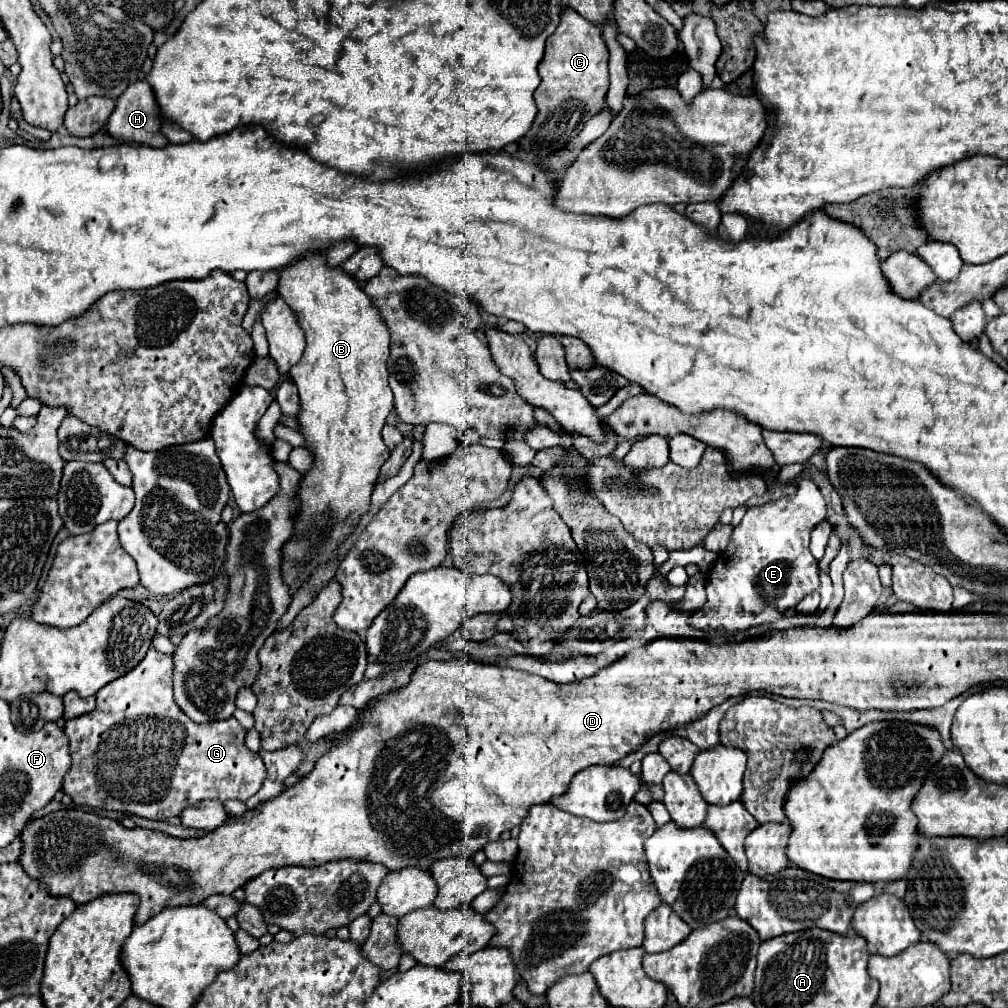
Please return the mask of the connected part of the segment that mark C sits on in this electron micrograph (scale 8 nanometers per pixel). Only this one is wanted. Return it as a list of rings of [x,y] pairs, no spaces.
[[[568,7],[560,15],[560,25],[546,41],[546,53],[538,71],[542,77],[542,83],[534,91],[538,115],[530,131],[518,141],[518,147],[536,159],[566,147],[582,131],[586,119],[604,109],[604,97],[608,93],[608,47],[600,27]]]

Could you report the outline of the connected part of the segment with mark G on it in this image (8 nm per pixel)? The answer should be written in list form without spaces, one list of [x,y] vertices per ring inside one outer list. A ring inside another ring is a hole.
[[[150,647],[150,651],[146,653],[146,659],[142,659],[142,663],[138,667],[134,667],[134,671],[126,673],[122,679],[114,679],[114,683],[108,683],[102,691],[98,691],[94,711],[86,713],[78,719],[66,721],[64,733],[70,741],[72,765],[70,765],[70,771],[66,773],[66,777],[62,781],[62,793],[70,795],[76,805],[88,805],[88,807],[108,809],[108,811],[122,811],[122,813],[140,815],[140,817],[146,817],[146,819],[170,819],[170,817],[178,817],[182,813],[182,807],[188,807],[190,803],[198,803],[198,801],[204,801],[204,799],[218,799],[218,801],[238,799],[238,801],[246,801],[248,797],[258,793],[258,789],[262,787],[262,781],[266,779],[266,767],[264,767],[260,755],[252,753],[244,745],[246,729],[242,729],[240,723],[234,717],[224,719],[224,721],[214,721],[214,723],[194,723],[190,717],[186,717],[184,711],[176,705],[174,695],[172,695],[172,671],[174,671],[172,655],[164,655],[164,653],[156,651],[154,647]]]

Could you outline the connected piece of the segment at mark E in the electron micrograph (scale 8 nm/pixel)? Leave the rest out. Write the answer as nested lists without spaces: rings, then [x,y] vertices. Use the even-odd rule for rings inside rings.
[[[802,477],[802,479],[798,481],[798,491],[796,491],[796,495],[792,495],[792,497],[782,497],[782,499],[778,499],[778,501],[772,501],[772,503],[766,503],[766,505],[760,505],[760,507],[750,507],[750,509],[746,511],[742,523],[734,529],[732,539],[730,539],[726,551],[722,551],[722,553],[718,555],[714,567],[708,571],[708,575],[706,575],[706,603],[704,603],[700,609],[696,609],[696,611],[692,613],[692,617],[688,619],[688,625],[694,627],[694,629],[700,629],[700,631],[722,631],[722,633],[726,633],[726,635],[732,635],[732,633],[736,633],[736,631],[746,631],[746,629],[750,629],[750,627],[768,625],[768,623],[780,619],[786,609],[794,609],[808,593],[818,591],[818,589],[820,589],[818,561],[812,557],[808,545],[810,545],[810,533],[812,533],[812,529],[814,529],[820,521],[824,521],[824,519],[826,519],[826,503],[824,503],[824,497],[820,495],[818,487],[816,487],[808,477]]]

